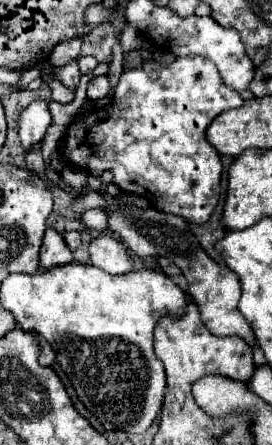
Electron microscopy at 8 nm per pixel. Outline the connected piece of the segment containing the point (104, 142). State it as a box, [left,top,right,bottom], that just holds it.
[60,58,242,224]

